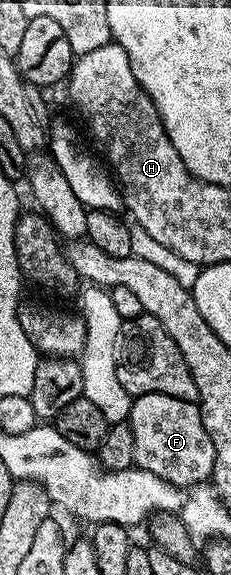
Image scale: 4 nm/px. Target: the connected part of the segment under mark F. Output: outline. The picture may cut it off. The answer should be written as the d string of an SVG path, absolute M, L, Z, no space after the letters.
M143 394L132 397L128 421L131 434L135 434L134 465L144 472L171 482L176 488L191 489L196 484L206 483L212 477L215 466L215 446L203 426L200 407L192 400L171 398L171 394Z

